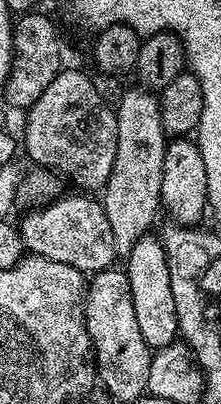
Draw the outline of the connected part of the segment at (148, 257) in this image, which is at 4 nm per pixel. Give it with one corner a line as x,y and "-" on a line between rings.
149,232
136,242
133,249
124,258
124,269
128,284
132,288
132,309
136,311
136,325
140,327
140,336
151,351
172,344
179,337
176,300
172,296
172,276
168,276
168,256
162,247
161,237

